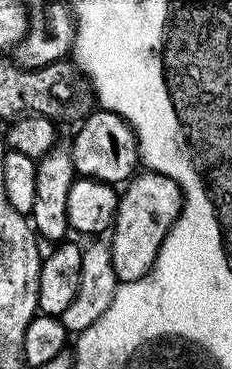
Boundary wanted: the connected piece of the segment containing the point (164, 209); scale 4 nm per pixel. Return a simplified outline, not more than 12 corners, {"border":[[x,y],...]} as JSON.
{"border":[[168,175],[125,182],[108,233],[119,282],[140,279],[182,210]]}

